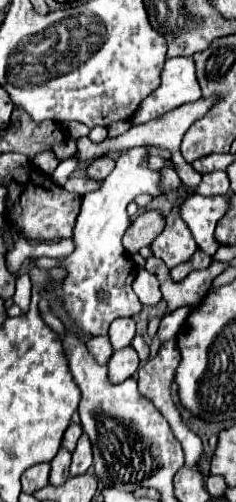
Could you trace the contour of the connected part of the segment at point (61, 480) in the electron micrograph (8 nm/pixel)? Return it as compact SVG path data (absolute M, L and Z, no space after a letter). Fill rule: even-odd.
M60 449L58 455L50 461L50 465L52 465L50 483L52 483L52 485L64 485L64 483L66 483L66 479L70 477L70 473L68 473L70 459L72 459L72 453L70 453L68 449Z

